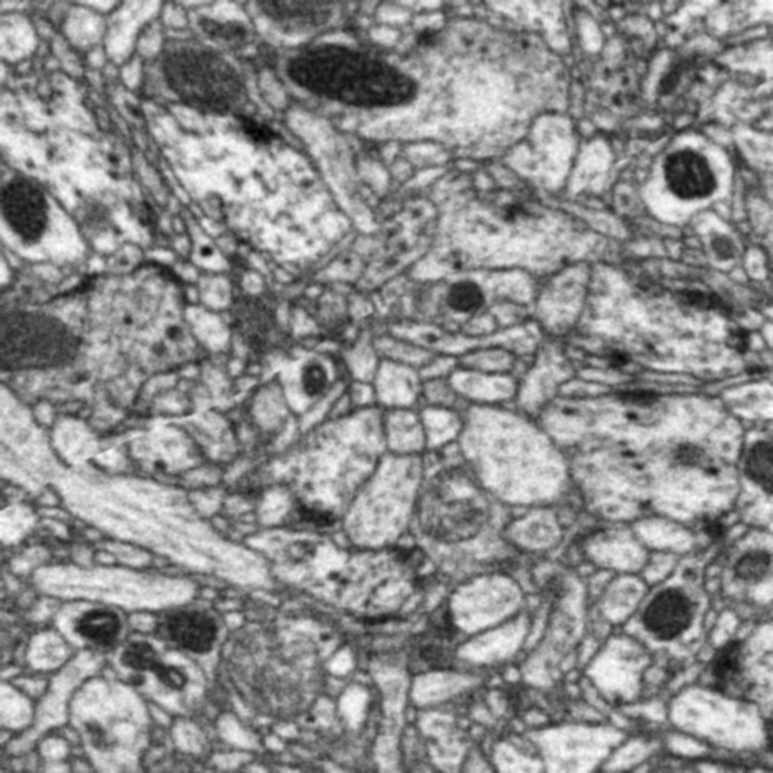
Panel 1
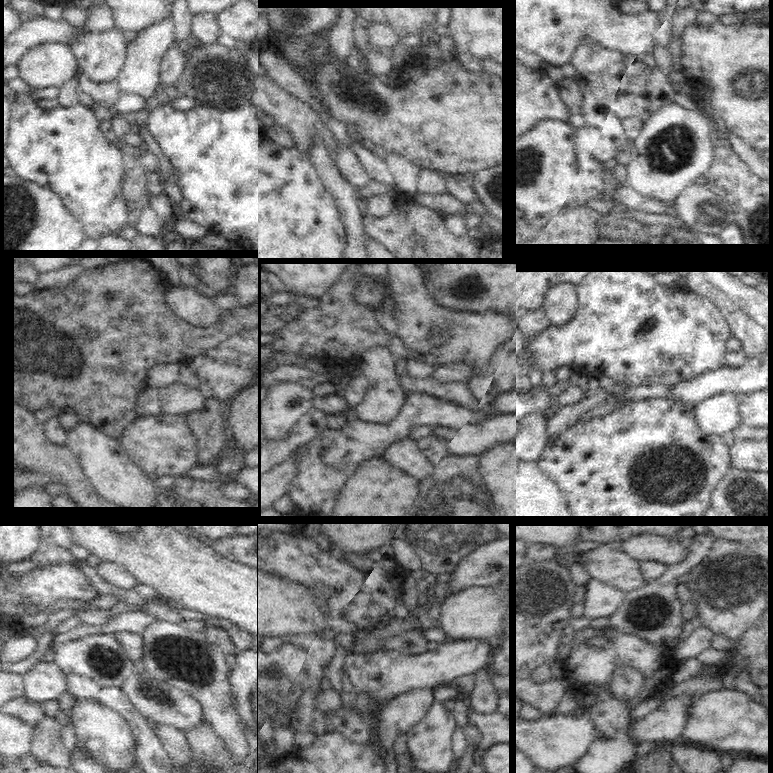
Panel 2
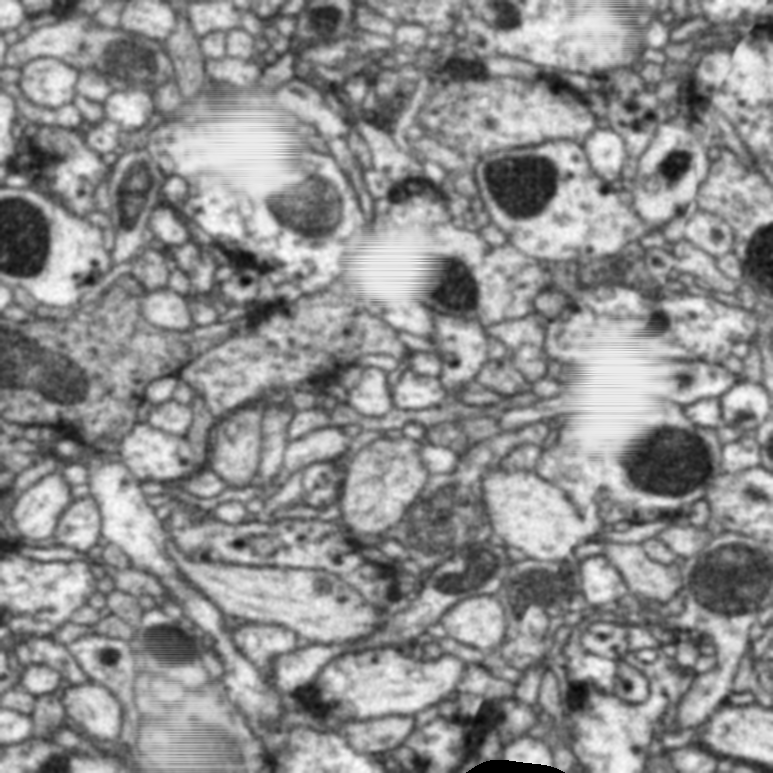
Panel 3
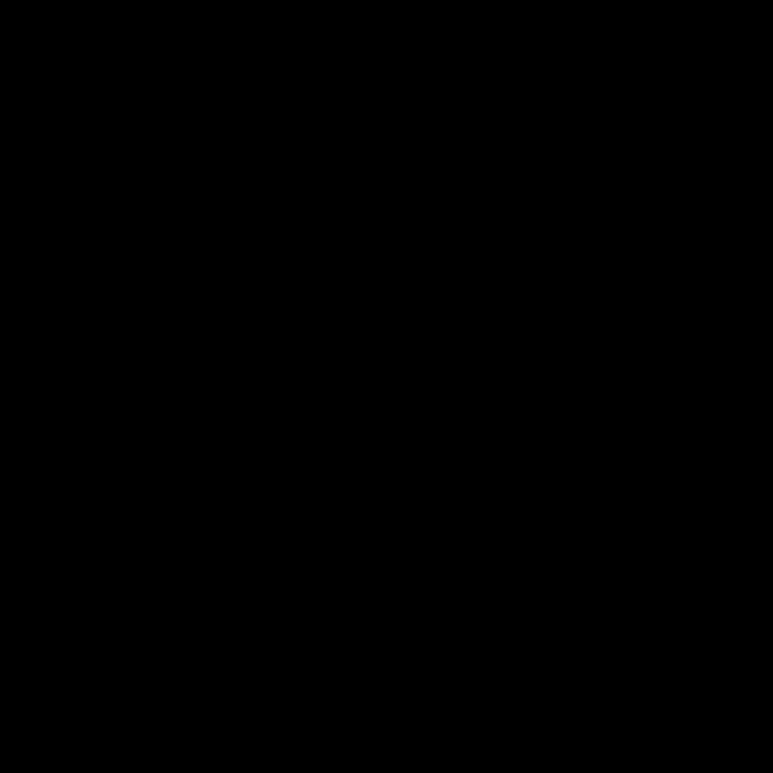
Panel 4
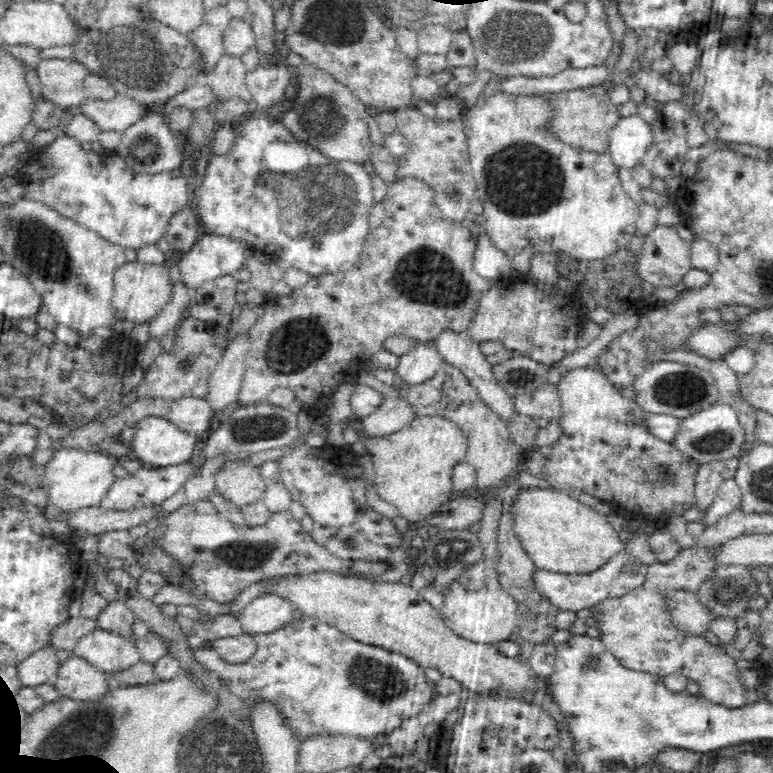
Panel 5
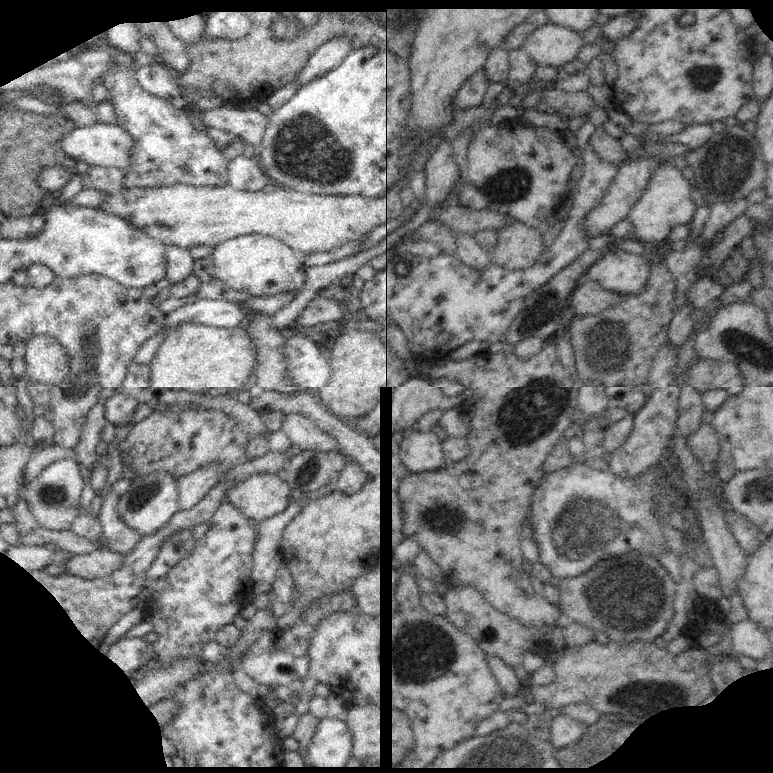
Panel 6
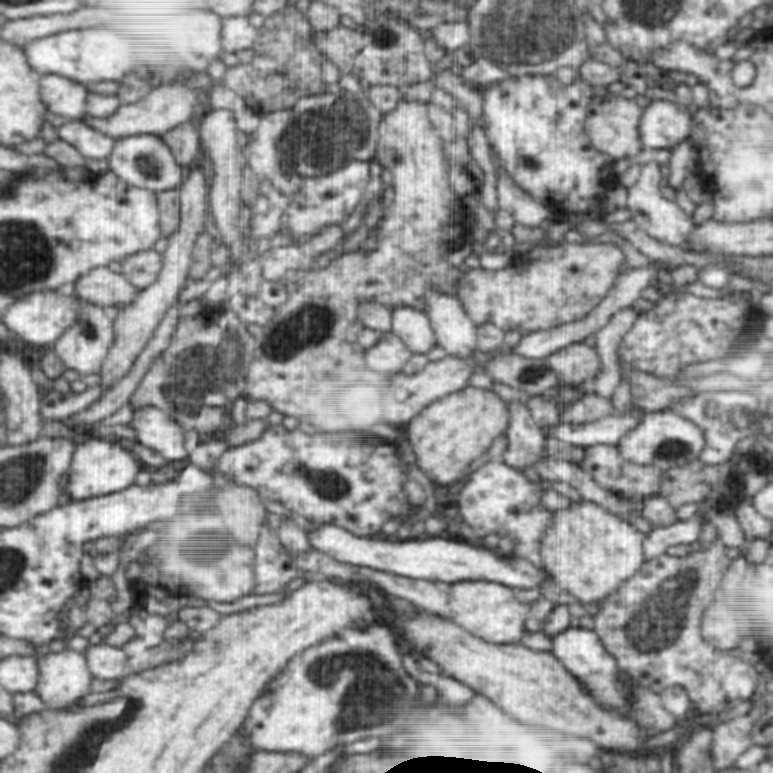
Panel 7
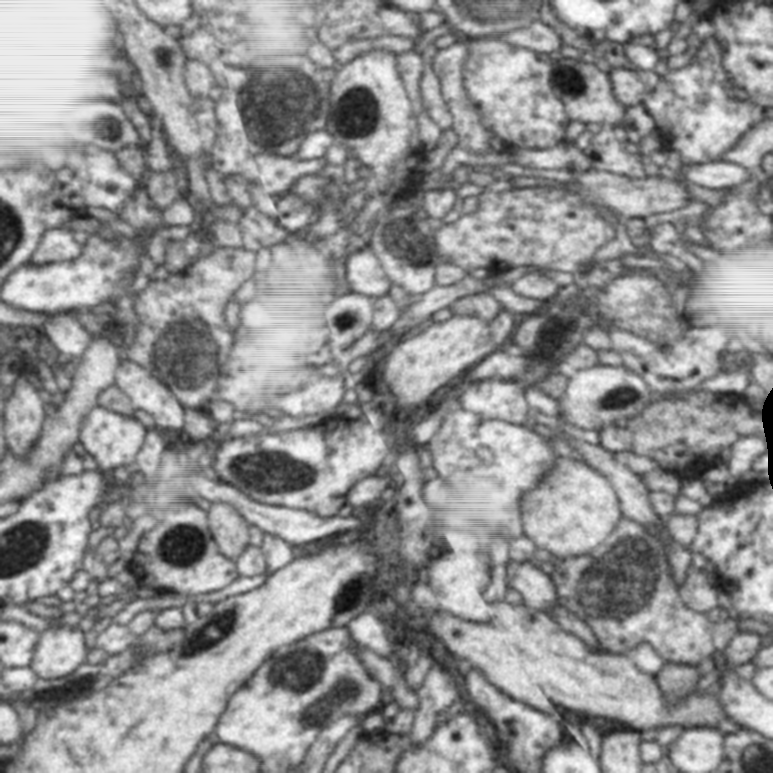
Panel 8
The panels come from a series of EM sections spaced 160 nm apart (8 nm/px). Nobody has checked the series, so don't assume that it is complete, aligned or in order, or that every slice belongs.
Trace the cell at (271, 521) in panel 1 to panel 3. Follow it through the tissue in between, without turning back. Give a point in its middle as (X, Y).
(327, 443)

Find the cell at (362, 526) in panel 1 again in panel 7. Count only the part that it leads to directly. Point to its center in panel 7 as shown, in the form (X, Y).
(450, 434)

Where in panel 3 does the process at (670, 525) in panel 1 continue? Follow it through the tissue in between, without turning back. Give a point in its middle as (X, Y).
(683, 541)

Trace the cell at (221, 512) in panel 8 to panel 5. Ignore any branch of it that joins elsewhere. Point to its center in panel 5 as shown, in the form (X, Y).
(242, 483)

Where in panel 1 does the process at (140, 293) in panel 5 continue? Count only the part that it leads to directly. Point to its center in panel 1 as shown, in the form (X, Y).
(214, 336)

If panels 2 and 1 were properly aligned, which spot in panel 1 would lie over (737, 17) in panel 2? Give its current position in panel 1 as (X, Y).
(730, 43)

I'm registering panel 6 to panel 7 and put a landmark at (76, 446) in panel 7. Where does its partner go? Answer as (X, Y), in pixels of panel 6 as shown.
(689, 228)

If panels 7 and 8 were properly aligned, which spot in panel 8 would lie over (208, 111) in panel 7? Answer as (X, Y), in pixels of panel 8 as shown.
(170, 75)

